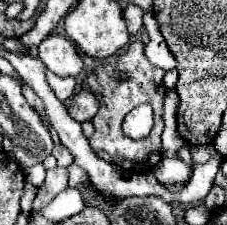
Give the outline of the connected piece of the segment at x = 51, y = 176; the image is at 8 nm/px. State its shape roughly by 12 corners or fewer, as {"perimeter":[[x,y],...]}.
{"perimeter":[[67,169],[47,171],[33,209],[47,205],[67,189]]}

